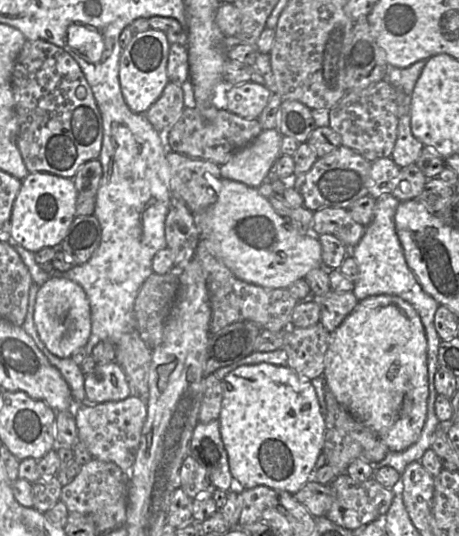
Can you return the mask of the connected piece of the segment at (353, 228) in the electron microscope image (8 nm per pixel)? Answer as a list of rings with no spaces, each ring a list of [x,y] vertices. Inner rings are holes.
[[[321,208],[313,212],[315,236],[331,234],[348,249],[358,244],[365,233],[365,226],[355,222],[349,211],[343,208]]]

